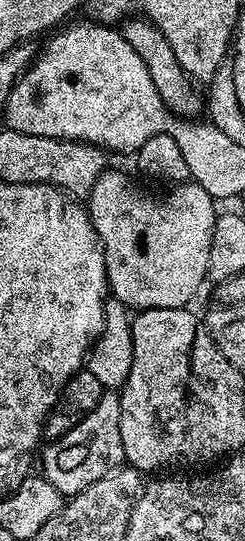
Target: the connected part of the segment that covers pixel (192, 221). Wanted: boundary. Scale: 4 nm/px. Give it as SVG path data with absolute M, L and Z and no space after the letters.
M113 167L107 168L98 176L96 183L88 190L90 196L90 205L88 204L88 212L90 221L94 225L94 229L100 235L102 246L104 247L104 259L106 260L106 283L109 292L112 294L113 300L123 301L131 310L141 311L144 309L181 309L189 306L190 300L198 293L198 288L202 285L202 280L207 280L208 274L208 255L212 251L212 235L214 228L218 222L219 210L214 209L216 205L215 198L208 195L208 191L204 191L204 187L193 183L178 183L173 186L171 193L166 193L163 197L153 197L150 193L145 193L132 178L126 173L121 173Z

